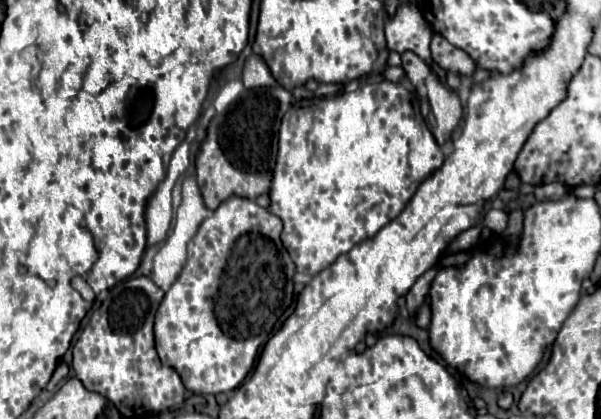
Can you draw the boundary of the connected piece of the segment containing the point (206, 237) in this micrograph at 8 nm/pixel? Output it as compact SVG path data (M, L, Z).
M232 196L202 222L188 244L188 262L164 294L154 320L156 352L164 364L180 374L188 390L196 394L220 394L242 384L256 362L258 350L270 340L284 312L292 306L296 266L280 240L280 232L282 220L278 216L252 200Z

